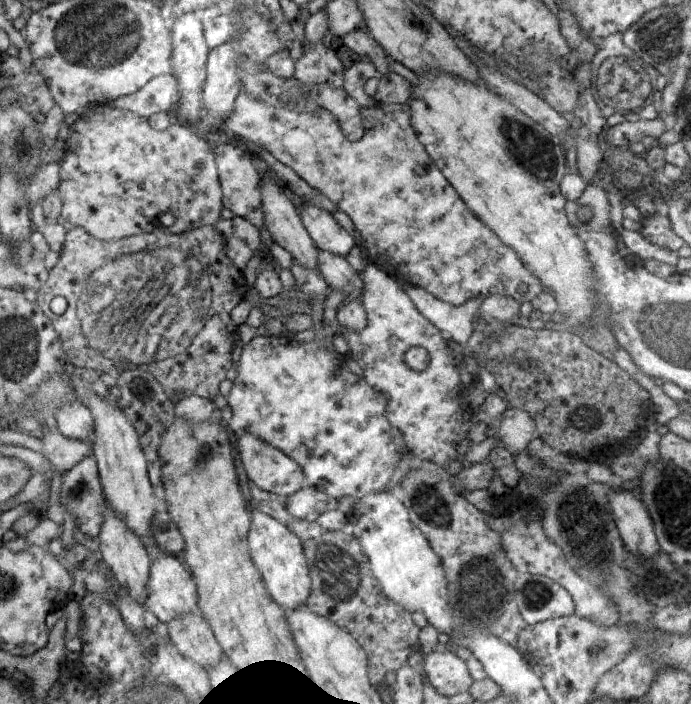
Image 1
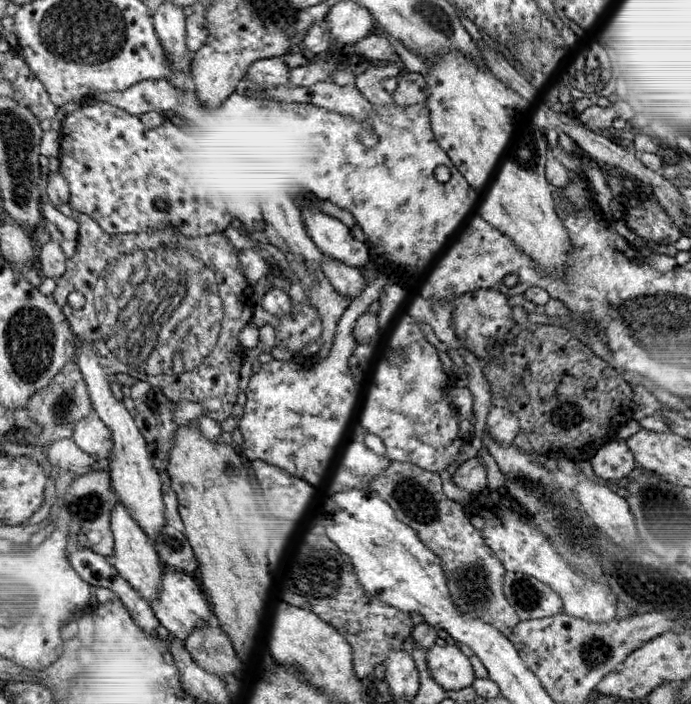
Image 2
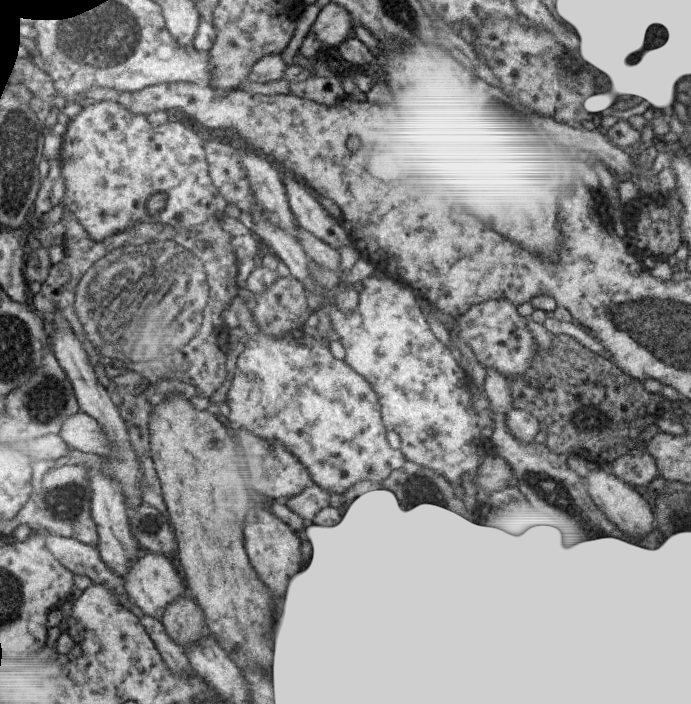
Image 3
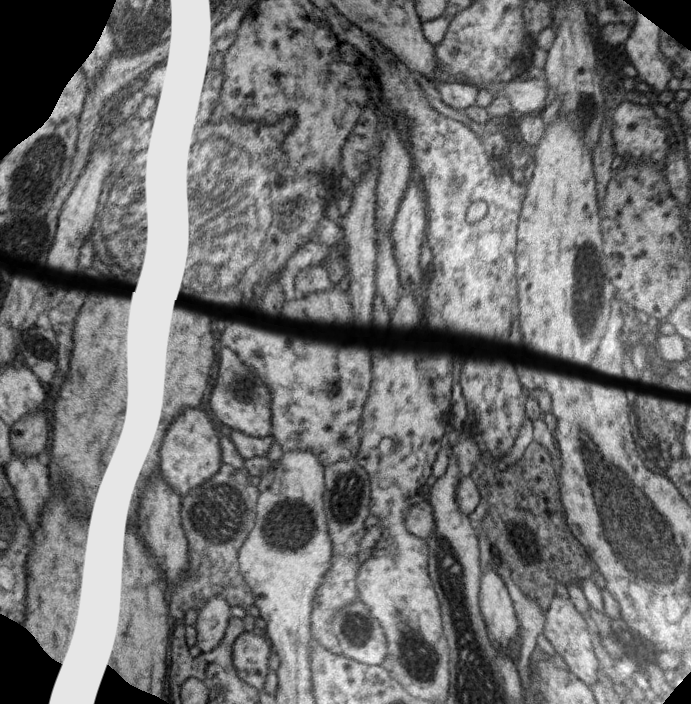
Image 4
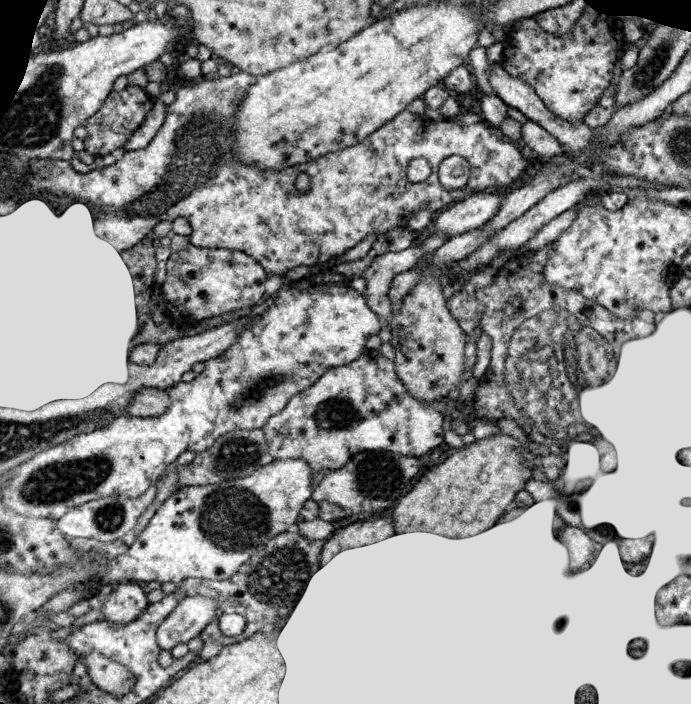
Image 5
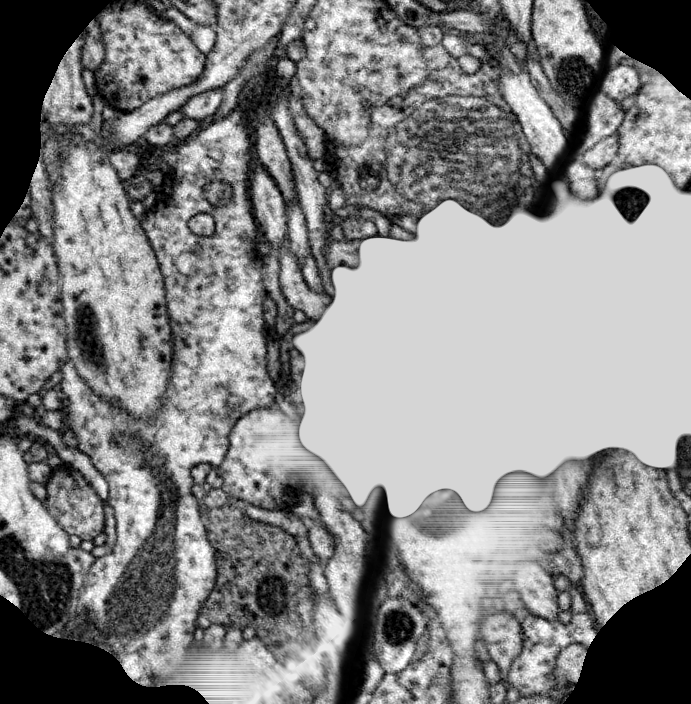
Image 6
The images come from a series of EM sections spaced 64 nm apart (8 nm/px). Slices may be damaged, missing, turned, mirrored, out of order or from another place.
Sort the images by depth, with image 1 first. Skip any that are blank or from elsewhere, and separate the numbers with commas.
1, 2, 3, 4, 6, 5

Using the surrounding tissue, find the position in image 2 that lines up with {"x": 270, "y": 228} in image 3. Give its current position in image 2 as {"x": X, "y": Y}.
{"x": 279, "y": 242}

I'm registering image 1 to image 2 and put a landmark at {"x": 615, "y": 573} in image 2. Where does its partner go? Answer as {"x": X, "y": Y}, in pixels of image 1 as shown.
{"x": 627, "y": 572}

